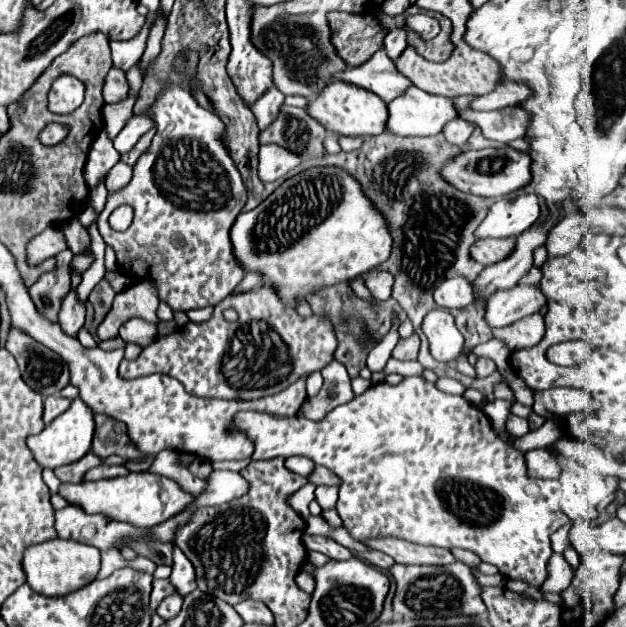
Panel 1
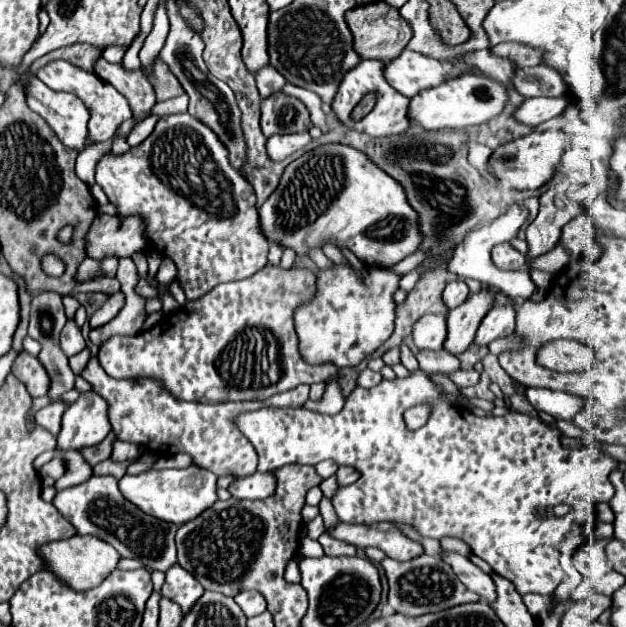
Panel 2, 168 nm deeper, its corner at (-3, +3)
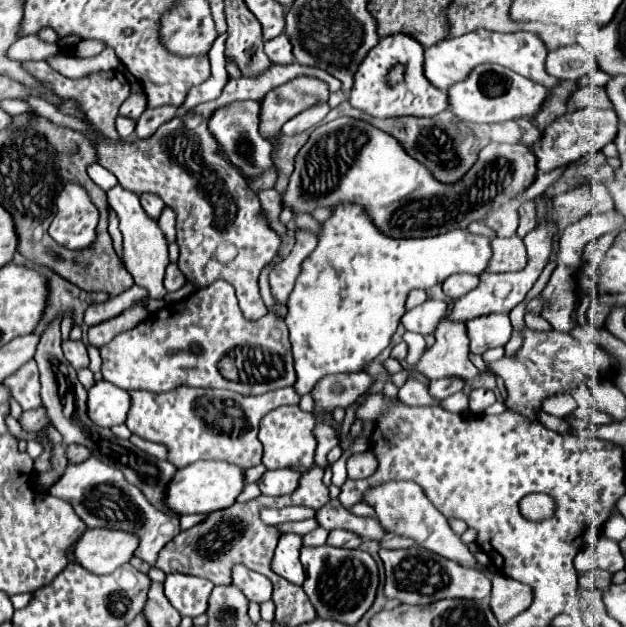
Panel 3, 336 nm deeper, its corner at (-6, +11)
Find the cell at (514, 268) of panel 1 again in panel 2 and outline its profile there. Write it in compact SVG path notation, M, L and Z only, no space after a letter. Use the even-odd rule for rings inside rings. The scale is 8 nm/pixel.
M481 285L479 291L473 293L463 305L449 311L445 351L457 355L469 347L481 319L493 305L493 293L491 285Z

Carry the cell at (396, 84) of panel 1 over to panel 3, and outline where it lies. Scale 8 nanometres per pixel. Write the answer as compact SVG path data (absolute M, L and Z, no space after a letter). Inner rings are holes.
M476 29L466 35L454 37L454 39L444 39L432 47L426 49L426 63L424 63L424 73L430 79L430 83L442 91L450 89L456 81L462 81L468 77L468 73L480 65L480 63L498 63L504 65L512 71L516 71L522 77L528 77L548 89L556 87L560 79L550 77L546 73L546 45L536 33L520 31L520 33L496 33L488 29Z

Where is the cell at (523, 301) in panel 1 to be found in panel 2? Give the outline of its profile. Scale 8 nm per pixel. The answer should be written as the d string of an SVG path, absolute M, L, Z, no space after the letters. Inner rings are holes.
M495 305L479 325L475 343L489 345L493 339L509 335L515 331L515 307L513 305Z

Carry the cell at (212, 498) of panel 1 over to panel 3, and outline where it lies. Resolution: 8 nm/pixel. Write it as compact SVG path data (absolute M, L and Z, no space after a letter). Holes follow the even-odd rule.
M274 469L274 471L266 471L258 485L264 495L272 495L272 497L290 495L296 491L300 475L302 473L298 469Z

